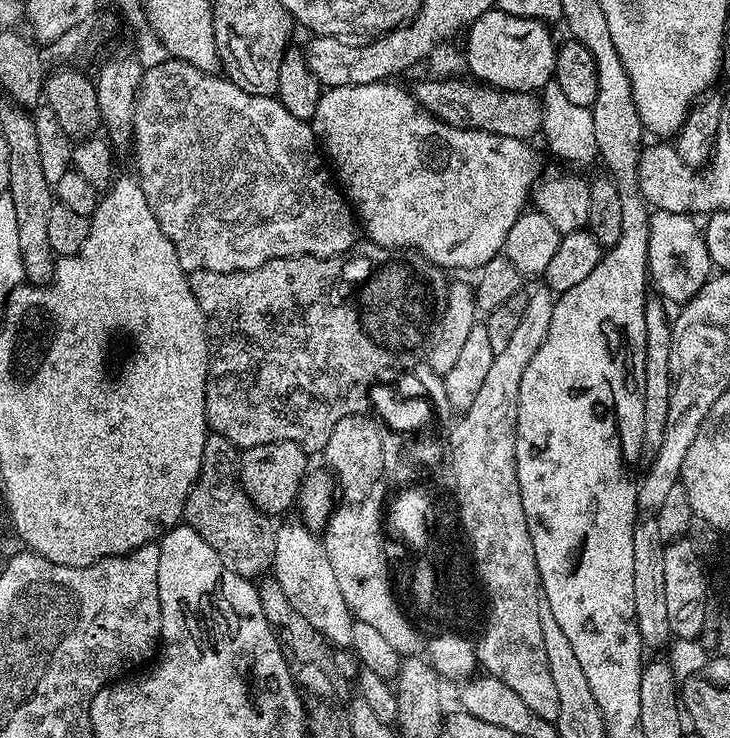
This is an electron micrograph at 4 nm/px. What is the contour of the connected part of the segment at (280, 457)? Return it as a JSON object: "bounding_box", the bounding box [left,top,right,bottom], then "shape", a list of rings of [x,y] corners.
{"bounding_box":[240,442,309,518],"shape":[[[266,442],[245,448],[240,457],[240,487],[260,512],[266,513],[269,518],[283,517],[288,512],[287,508],[297,503],[305,487],[304,475],[308,472],[308,460],[309,453],[294,442]]]}

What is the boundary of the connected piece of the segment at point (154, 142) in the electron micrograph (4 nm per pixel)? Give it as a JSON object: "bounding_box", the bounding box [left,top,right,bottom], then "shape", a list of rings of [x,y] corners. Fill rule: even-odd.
{"bounding_box":[132,58,357,273],"shape":[[[169,58],[160,66],[150,66],[144,69],[144,77],[140,83],[140,96],[136,100],[136,117],[132,123],[132,135],[134,145],[136,144],[136,169],[134,172],[142,186],[142,194],[146,194],[146,202],[150,202],[150,210],[154,210],[154,218],[158,218],[158,226],[162,226],[162,234],[166,234],[166,238],[170,238],[170,242],[174,242],[174,250],[178,250],[178,262],[184,272],[189,273],[194,270],[241,272],[262,266],[274,258],[343,256],[345,252],[351,252],[357,243],[357,217],[343,191],[338,187],[337,181],[318,147],[311,123],[294,118],[294,114],[290,114],[290,110],[286,110],[286,106],[282,106],[275,96],[254,96],[252,93],[242,90],[235,79],[233,81],[223,80],[220,74],[203,72],[198,70],[198,66],[190,66],[181,60]]]}

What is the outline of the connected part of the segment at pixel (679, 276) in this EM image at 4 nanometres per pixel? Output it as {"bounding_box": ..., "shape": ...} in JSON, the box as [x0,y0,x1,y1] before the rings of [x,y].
{"bounding_box":[648,208,714,306],"shape":[[[661,208],[655,209],[648,217],[648,274],[655,291],[657,288],[675,306],[683,306],[692,300],[714,272],[701,225],[692,220],[695,219],[689,214],[674,214]]]}

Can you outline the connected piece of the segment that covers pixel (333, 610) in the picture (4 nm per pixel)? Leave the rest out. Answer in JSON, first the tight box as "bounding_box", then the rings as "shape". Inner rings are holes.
{"bounding_box":[272,517,355,647],"shape":[[[299,517],[283,519],[275,534],[275,558],[272,574],[286,593],[291,606],[306,622],[318,630],[335,647],[351,647],[355,619],[339,589],[334,566],[326,555],[323,539]]]}

